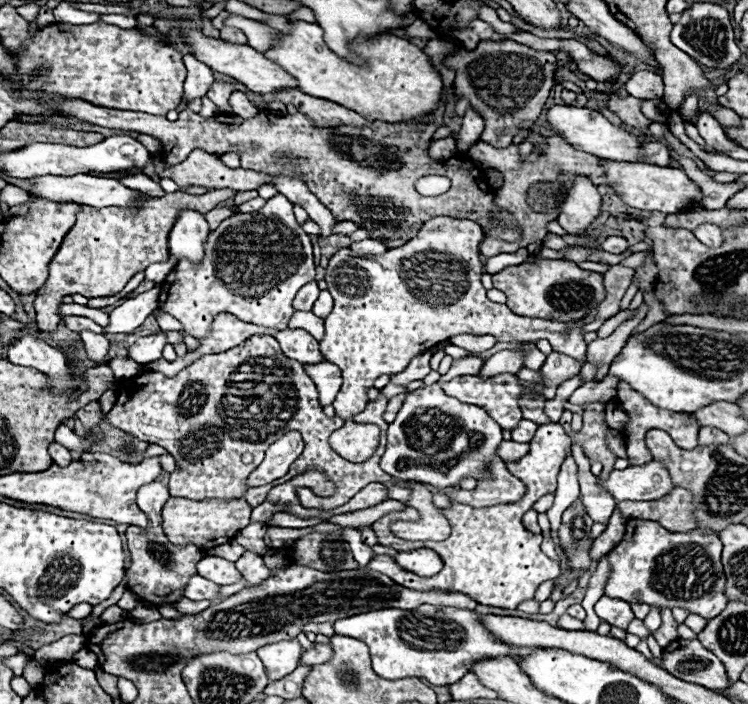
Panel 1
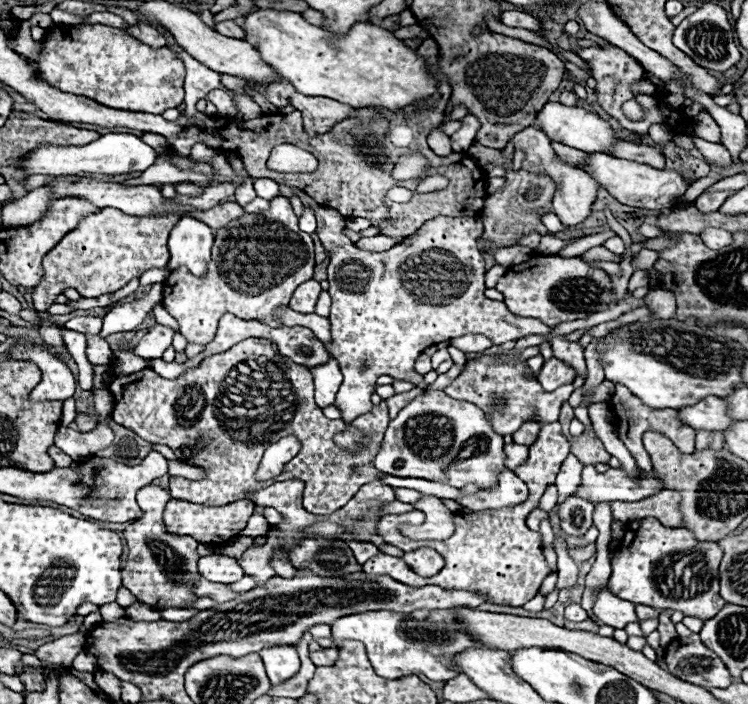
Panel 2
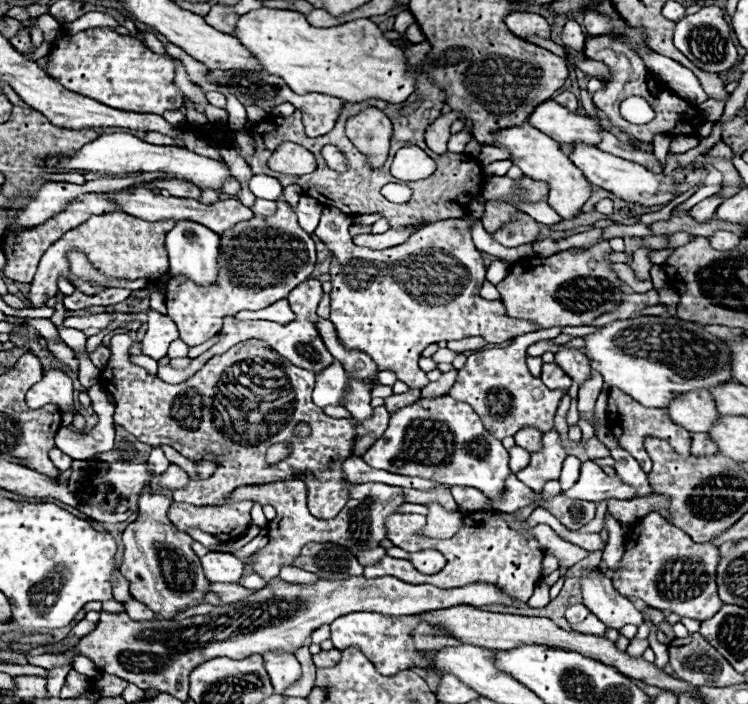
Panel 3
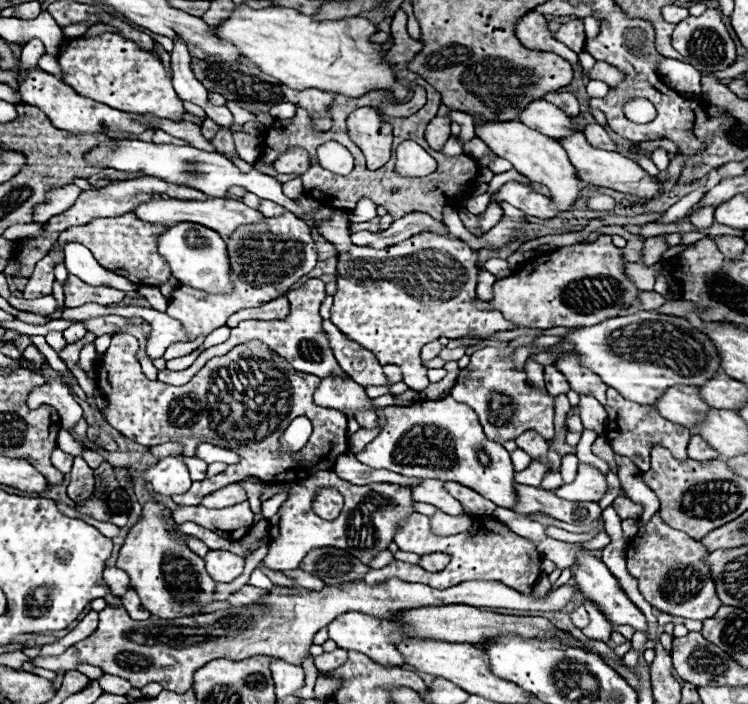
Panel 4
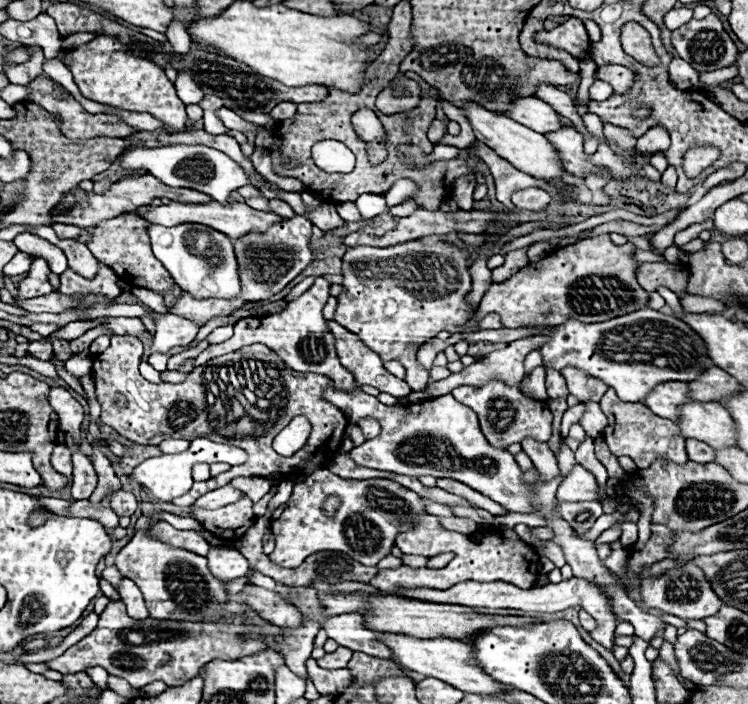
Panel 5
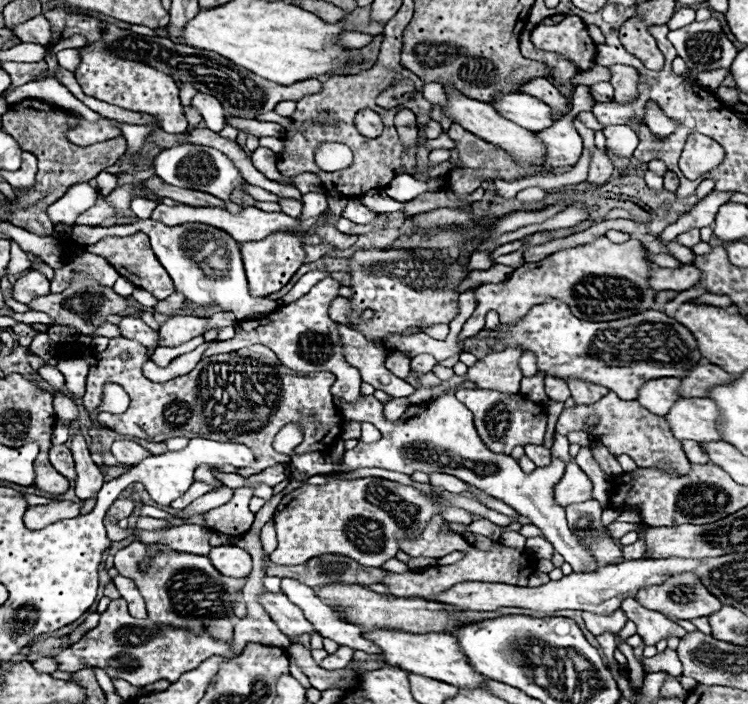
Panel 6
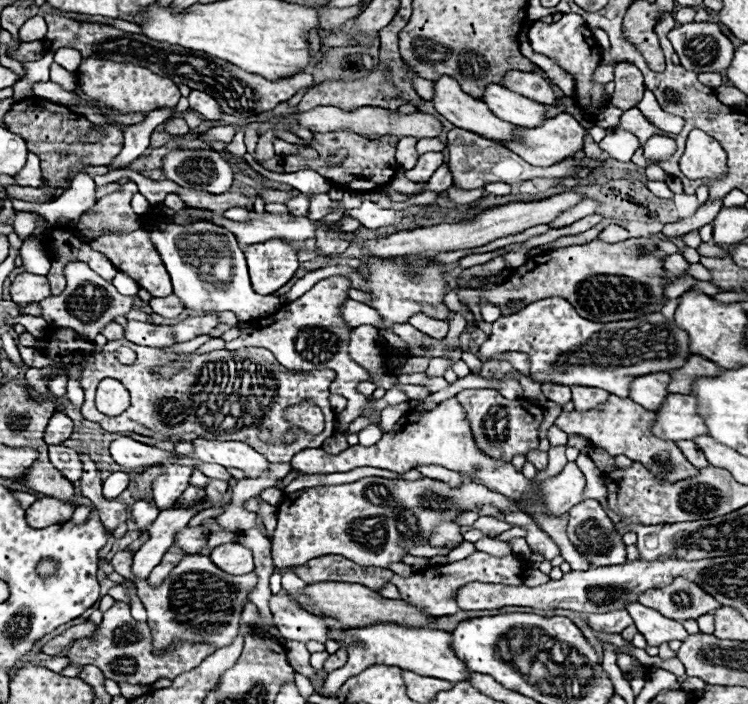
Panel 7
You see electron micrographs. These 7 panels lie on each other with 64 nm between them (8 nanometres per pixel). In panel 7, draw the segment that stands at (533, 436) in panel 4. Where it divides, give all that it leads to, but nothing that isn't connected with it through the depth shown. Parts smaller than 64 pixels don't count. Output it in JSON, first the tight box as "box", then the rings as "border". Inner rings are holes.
{"box":[526,450,548,470],"border":[[[534,450],[534,452],[530,452],[530,456],[526,456],[526,460],[532,462],[538,470],[544,470],[544,468],[548,466],[548,454],[542,452],[542,450]]]}

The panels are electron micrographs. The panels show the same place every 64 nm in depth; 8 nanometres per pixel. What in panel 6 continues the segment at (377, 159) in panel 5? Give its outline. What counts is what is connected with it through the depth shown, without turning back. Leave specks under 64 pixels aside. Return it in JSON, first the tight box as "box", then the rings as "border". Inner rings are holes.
{"box":[354,108,384,136],"border":[[[370,108],[358,110],[356,118],[354,118],[354,126],[358,132],[362,132],[362,136],[380,136],[384,130],[384,122],[382,116]]]}

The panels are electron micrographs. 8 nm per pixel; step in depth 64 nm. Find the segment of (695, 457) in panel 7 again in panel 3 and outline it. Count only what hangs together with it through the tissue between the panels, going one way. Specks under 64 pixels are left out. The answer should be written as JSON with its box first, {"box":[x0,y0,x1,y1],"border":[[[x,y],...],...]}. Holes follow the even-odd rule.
{"box":[690,434,718,456],"border":[[[694,434],[692,436],[692,446],[690,446],[692,456],[712,456],[716,452],[718,452],[716,444],[706,434]]]}

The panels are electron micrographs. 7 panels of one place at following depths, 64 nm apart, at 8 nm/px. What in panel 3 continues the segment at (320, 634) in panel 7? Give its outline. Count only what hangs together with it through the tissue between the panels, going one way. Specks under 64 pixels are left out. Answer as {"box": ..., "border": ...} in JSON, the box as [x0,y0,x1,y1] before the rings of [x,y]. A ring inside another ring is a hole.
{"box":[210,584,254,604],"border":[[[212,584],[212,586],[210,586],[210,592],[218,592],[224,604],[234,604],[234,602],[246,600],[248,596],[254,594],[254,590],[242,588],[242,586],[238,586],[238,584]]]}

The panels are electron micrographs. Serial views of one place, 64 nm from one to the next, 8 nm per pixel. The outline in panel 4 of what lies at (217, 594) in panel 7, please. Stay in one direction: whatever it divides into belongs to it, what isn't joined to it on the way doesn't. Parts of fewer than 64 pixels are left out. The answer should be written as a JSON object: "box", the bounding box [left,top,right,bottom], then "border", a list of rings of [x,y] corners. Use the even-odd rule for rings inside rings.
{"box":[116,500,216,618],"border":[[[154,500],[144,504],[142,516],[136,526],[130,528],[126,542],[118,554],[116,566],[130,576],[132,588],[140,594],[146,610],[158,618],[184,618],[198,616],[206,604],[214,602],[216,582],[208,576],[204,560],[188,550],[188,546],[176,540],[170,532],[174,530],[170,510]]]}

